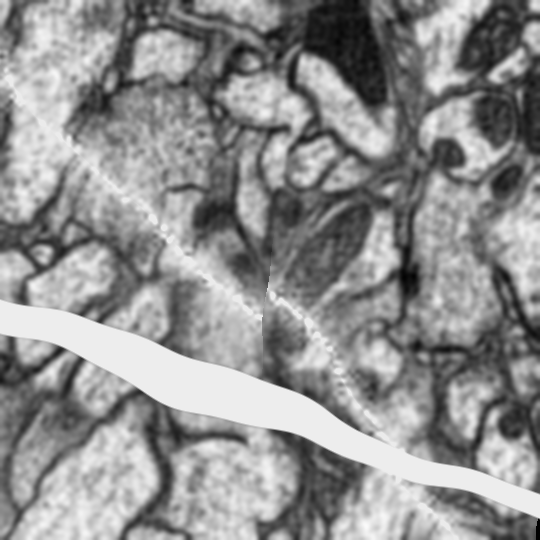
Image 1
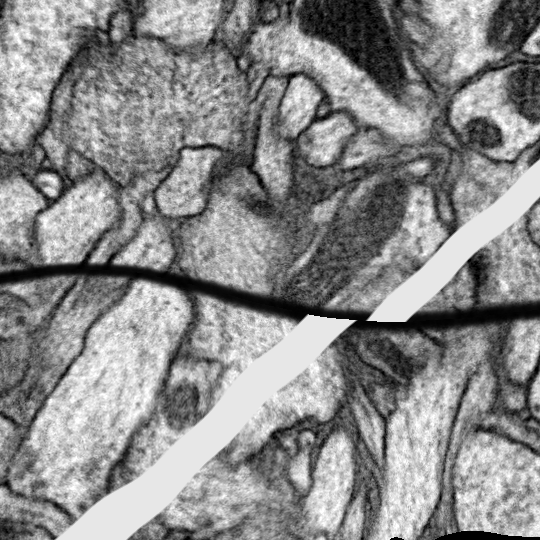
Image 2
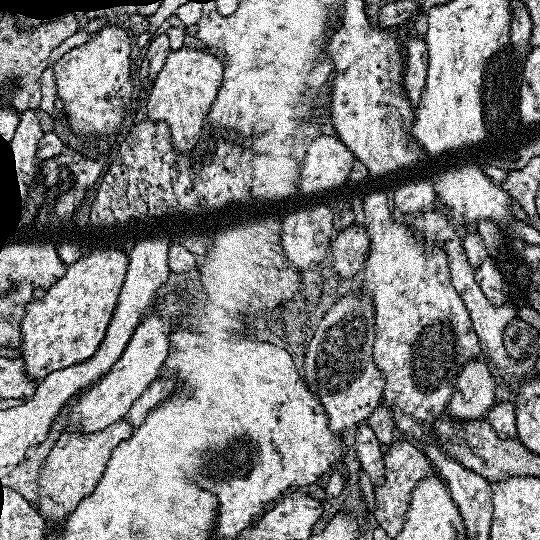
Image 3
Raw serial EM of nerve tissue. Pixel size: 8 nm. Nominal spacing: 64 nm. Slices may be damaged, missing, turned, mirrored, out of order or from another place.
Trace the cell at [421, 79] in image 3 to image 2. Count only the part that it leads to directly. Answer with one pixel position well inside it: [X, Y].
[421, 32]

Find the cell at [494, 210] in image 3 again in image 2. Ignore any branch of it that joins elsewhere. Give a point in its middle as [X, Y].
[334, 27]

